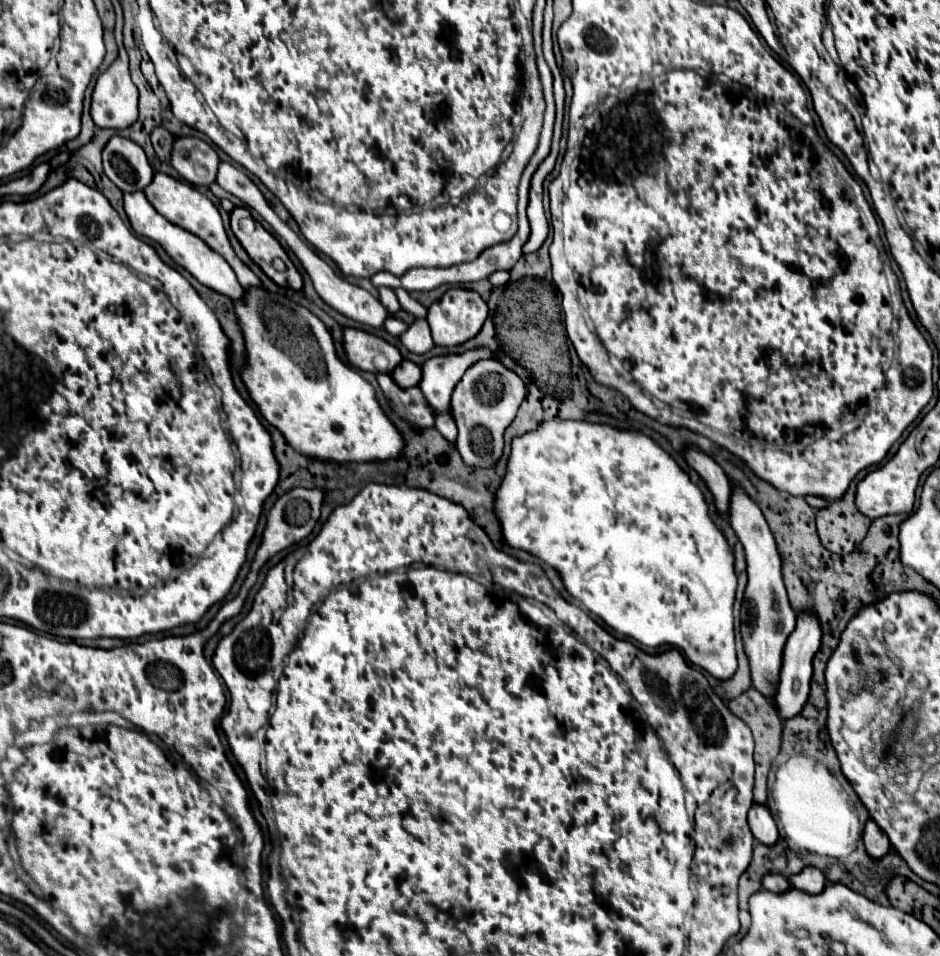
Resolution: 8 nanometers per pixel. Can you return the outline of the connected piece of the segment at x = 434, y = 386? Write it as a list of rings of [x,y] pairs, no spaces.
[[[478,346],[478,348],[466,350],[466,352],[462,352],[462,354],[434,356],[434,358],[430,358],[430,360],[426,360],[424,366],[422,366],[422,382],[420,382],[420,388],[422,388],[424,396],[426,396],[426,400],[430,402],[430,406],[434,406],[434,410],[436,410],[436,414],[438,414],[434,426],[438,428],[438,432],[449,442],[456,440],[456,426],[454,426],[454,420],[450,418],[450,406],[448,406],[448,404],[450,404],[450,394],[452,394],[454,386],[460,382],[462,374],[464,374],[472,364],[476,364],[478,360],[484,360],[484,358],[494,358],[494,352],[488,350],[486,346]]]

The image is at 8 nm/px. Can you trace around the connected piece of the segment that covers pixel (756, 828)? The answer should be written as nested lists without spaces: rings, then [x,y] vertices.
[[[754,804],[748,812],[748,824],[750,824],[750,832],[752,836],[766,846],[774,846],[778,840],[778,828],[776,822],[768,810],[768,806],[758,806]]]

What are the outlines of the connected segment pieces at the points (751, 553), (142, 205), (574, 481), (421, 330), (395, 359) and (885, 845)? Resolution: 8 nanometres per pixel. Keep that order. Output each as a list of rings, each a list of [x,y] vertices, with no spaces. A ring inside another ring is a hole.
[[[732,482],[732,496],[730,496],[730,524],[746,550],[746,562],[748,562],[748,586],[740,608],[740,616],[742,616],[740,634],[750,664],[750,678],[752,678],[752,686],[764,698],[772,698],[778,686],[782,650],[796,626],[796,612],[792,610],[786,596],[786,588],[782,582],[782,560],[776,550],[776,542],[768,528],[768,522],[762,510],[758,508],[758,504],[748,496],[748,492],[734,482]]]
[[[126,192],[124,194],[124,210],[126,210],[126,216],[130,220],[130,226],[132,226],[132,230],[136,234],[146,236],[146,238],[158,242],[166,250],[166,254],[176,264],[180,264],[182,268],[186,268],[200,284],[204,284],[204,286],[208,286],[208,288],[212,288],[212,290],[216,290],[216,292],[220,292],[220,294],[224,294],[224,296],[228,296],[232,300],[234,298],[242,298],[244,290],[236,282],[236,274],[230,268],[230,264],[218,252],[214,252],[204,240],[200,240],[192,232],[188,232],[188,230],[184,230],[184,228],[168,222],[164,216],[160,216],[154,210],[154,206],[146,200],[144,192]]]
[[[544,420],[522,436],[512,440],[512,452],[506,464],[506,474],[502,484],[494,494],[494,514],[502,524],[502,538],[510,548],[524,550],[544,564],[552,566],[560,576],[566,592],[580,600],[590,612],[600,616],[610,628],[618,634],[632,638],[648,648],[658,648],[662,644],[670,644],[680,648],[686,658],[704,668],[718,680],[728,680],[736,672],[736,648],[734,648],[734,592],[736,592],[736,572],[734,572],[734,552],[724,538],[722,530],[712,522],[708,514],[708,504],[704,492],[690,480],[690,476],[676,464],[676,460],[664,452],[650,436],[638,430],[620,430],[614,426],[594,424],[586,420]]]
[[[416,318],[408,326],[408,330],[400,336],[400,340],[414,354],[424,354],[434,346],[434,340],[432,340],[432,334],[430,334],[430,326],[428,326],[426,318]]]
[[[344,328],[344,350],[348,362],[366,372],[392,372],[400,362],[400,350],[376,334]]]
[[[868,820],[864,828],[864,846],[868,856],[872,858],[884,858],[890,852],[890,842],[886,834],[872,820]]]

